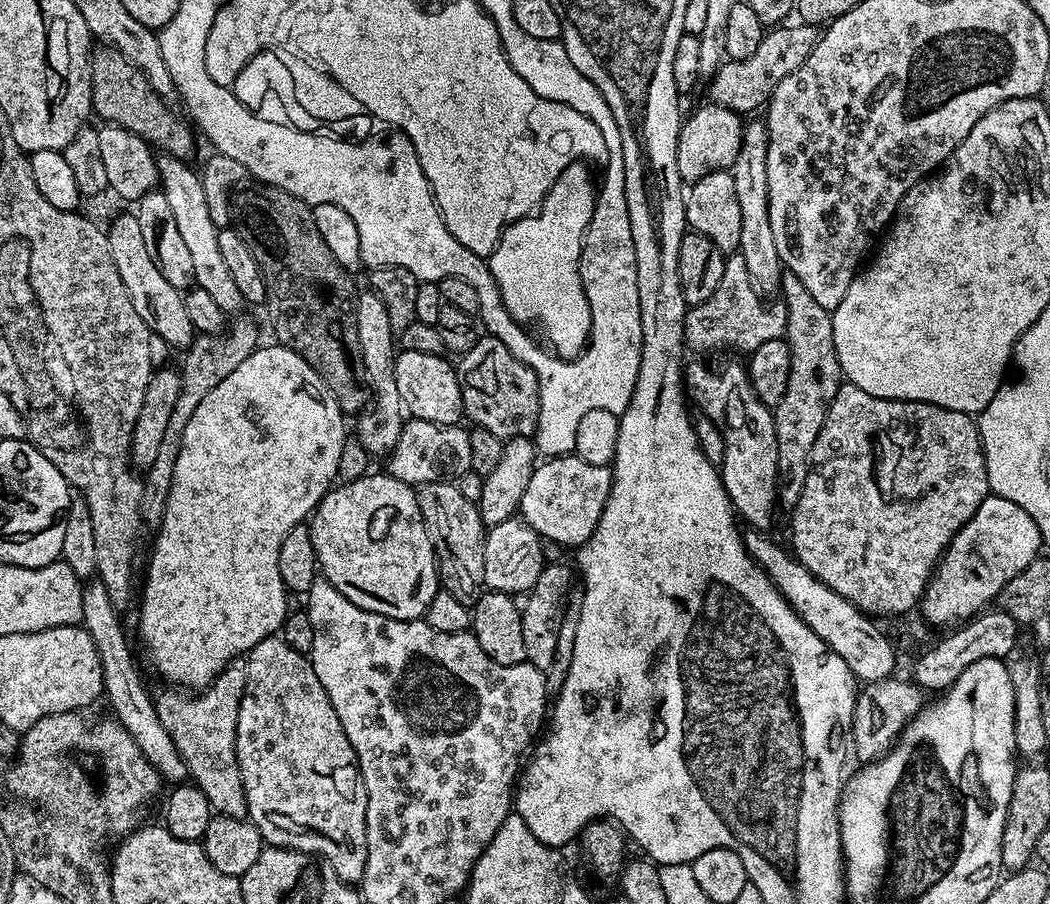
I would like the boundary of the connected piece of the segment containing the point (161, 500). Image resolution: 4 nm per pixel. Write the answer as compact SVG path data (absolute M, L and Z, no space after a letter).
M244 314L237 315L236 320L227 325L225 331L219 336L197 335L192 345L183 353L184 365L179 365L178 371L182 378L182 390L178 390L178 402L174 402L174 414L170 414L170 422L166 425L166 435L162 437L162 443L154 463L143 473L144 489L142 490L142 502L140 503L140 515L152 526L159 525L160 519L166 510L166 498L170 494L170 486L174 478L174 464L178 462L178 450L182 442L182 434L186 430L186 422L190 422L190 414L194 409L222 382L227 378L241 362L246 362L250 354L256 351L261 343L260 332L252 320L247 320Z

